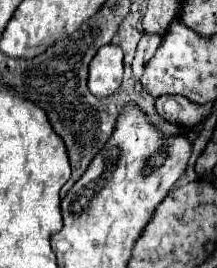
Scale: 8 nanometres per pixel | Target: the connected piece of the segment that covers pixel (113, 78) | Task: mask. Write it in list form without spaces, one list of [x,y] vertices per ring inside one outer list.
[[[104,45],[90,61],[88,89],[96,97],[112,95],[122,81],[122,49],[116,45]]]

